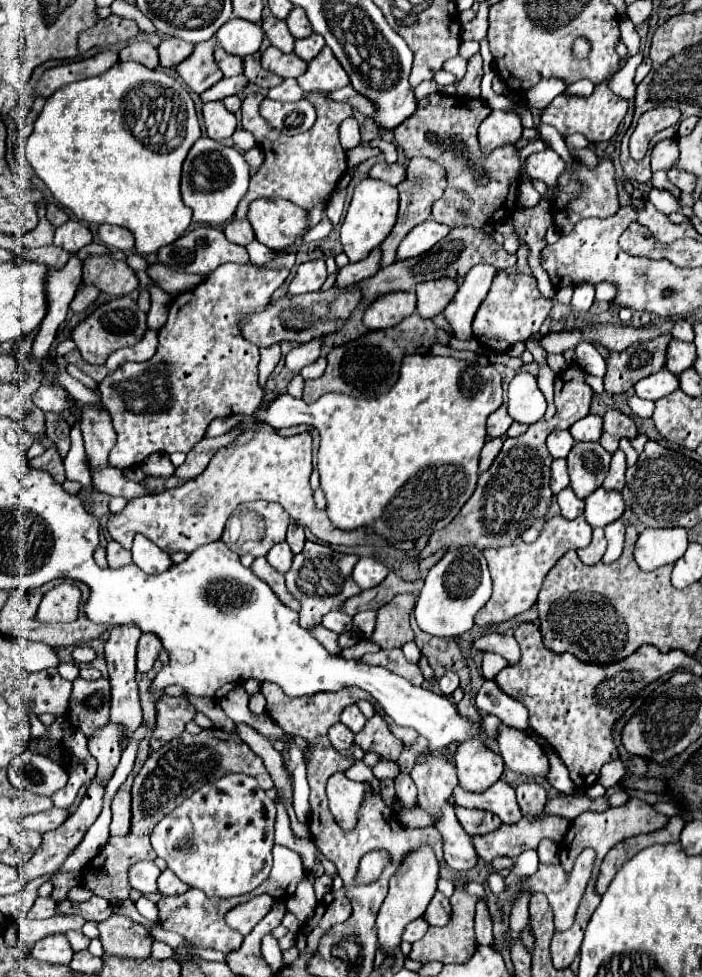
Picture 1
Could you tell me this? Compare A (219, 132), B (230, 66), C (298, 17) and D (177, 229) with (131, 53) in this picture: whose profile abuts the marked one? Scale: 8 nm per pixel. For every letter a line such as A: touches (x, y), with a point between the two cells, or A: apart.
A: apart
B: apart
C: apart
D: touches (138, 62)

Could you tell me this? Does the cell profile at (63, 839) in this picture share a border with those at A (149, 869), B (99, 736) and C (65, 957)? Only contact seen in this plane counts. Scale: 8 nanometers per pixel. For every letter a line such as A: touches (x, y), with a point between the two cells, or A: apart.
A: apart
B: touches (99, 781)
C: apart

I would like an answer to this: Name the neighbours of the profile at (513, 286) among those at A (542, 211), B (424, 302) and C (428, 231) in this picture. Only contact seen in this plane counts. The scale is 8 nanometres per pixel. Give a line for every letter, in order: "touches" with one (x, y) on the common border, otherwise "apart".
A: touches (539, 289)
B: apart
C: apart

